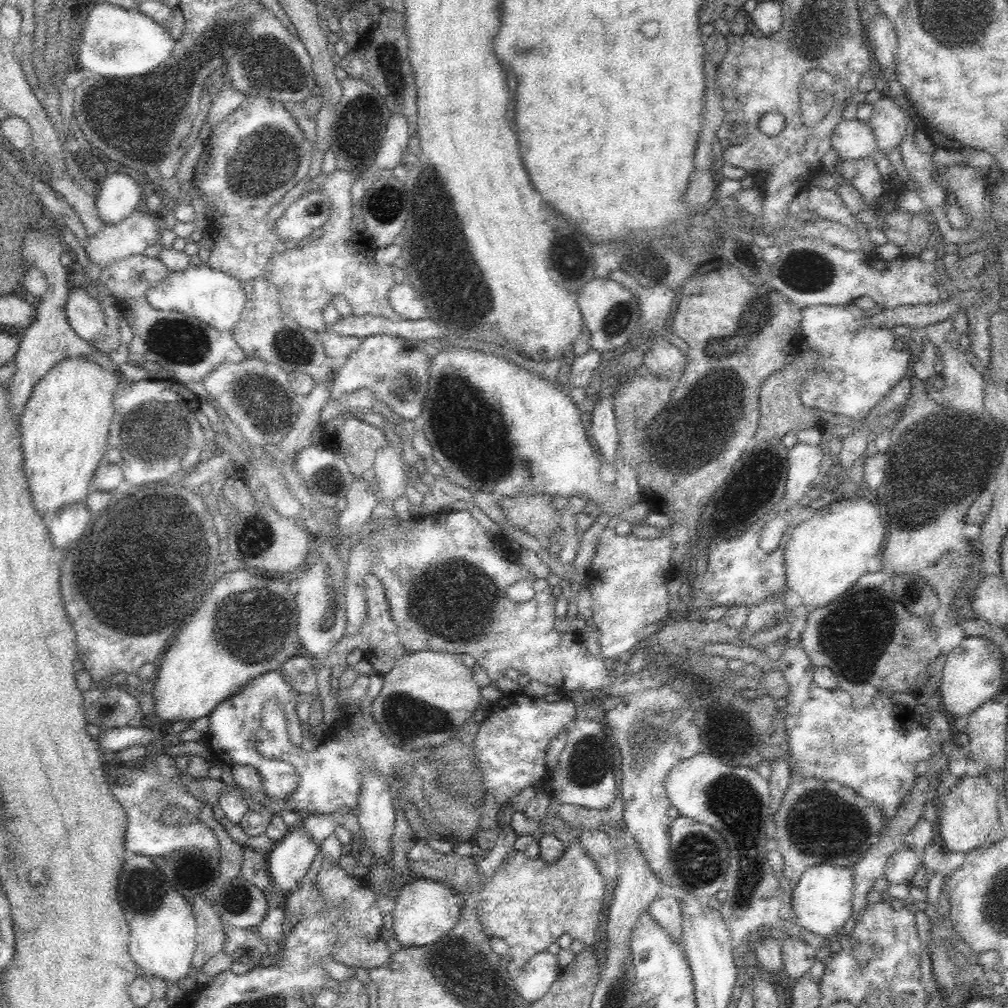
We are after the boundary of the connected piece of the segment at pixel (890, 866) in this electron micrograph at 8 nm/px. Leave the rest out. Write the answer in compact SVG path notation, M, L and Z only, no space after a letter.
M904 845L888 858L884 878L888 882L910 885L916 868L918 868L922 860L923 857L920 851Z

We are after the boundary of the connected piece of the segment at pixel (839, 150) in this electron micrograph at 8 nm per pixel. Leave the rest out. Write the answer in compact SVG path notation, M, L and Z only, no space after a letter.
M842 119L832 132L831 146L842 161L873 157L878 151L872 129L860 119Z

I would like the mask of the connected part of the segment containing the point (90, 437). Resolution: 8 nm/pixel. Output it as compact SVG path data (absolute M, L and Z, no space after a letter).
M85 357L66 358L48 370L36 384L34 392L19 419L21 449L24 457L25 479L33 507L40 516L54 515L60 508L83 502L89 494L89 484L99 464L104 461L108 432L115 411L113 396L118 378L115 371L102 368Z

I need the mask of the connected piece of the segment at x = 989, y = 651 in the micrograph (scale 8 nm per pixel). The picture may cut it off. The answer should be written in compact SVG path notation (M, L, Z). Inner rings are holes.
M970 629L967 637L946 656L946 664L943 668L943 676L938 691L942 695L942 704L948 714L952 714L952 716L956 716L957 718L960 716L960 718L962 718L962 720L960 720L961 724L965 717L971 712L974 712L976 708L983 706L989 701L996 700L998 695L1004 691L1004 688L1000 684L1002 680L1002 670L1004 670L1002 650L990 642L990 640L986 640L984 637L978 638Z

